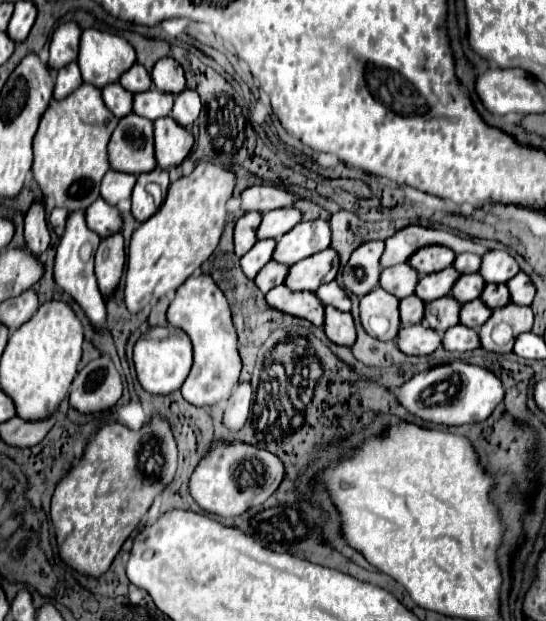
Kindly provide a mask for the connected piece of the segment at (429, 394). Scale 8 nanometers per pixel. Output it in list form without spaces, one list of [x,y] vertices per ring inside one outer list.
[[[463,361],[439,365],[415,375],[411,381],[401,385],[401,393],[397,395],[397,399],[409,413],[425,421],[443,425],[465,425],[485,421],[493,413],[493,409],[503,403],[503,397],[505,389],[495,373],[485,367],[469,365]]]

